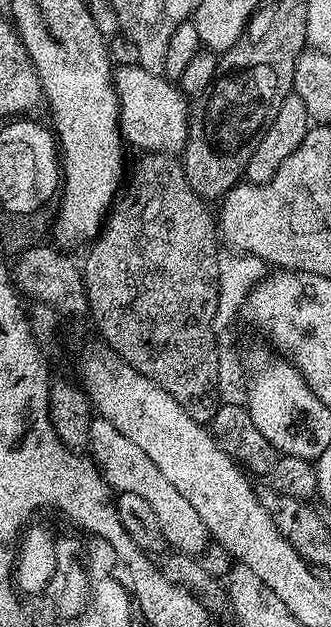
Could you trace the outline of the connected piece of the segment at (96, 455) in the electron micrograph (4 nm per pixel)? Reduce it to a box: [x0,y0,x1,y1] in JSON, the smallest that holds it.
[87,418,209,554]

